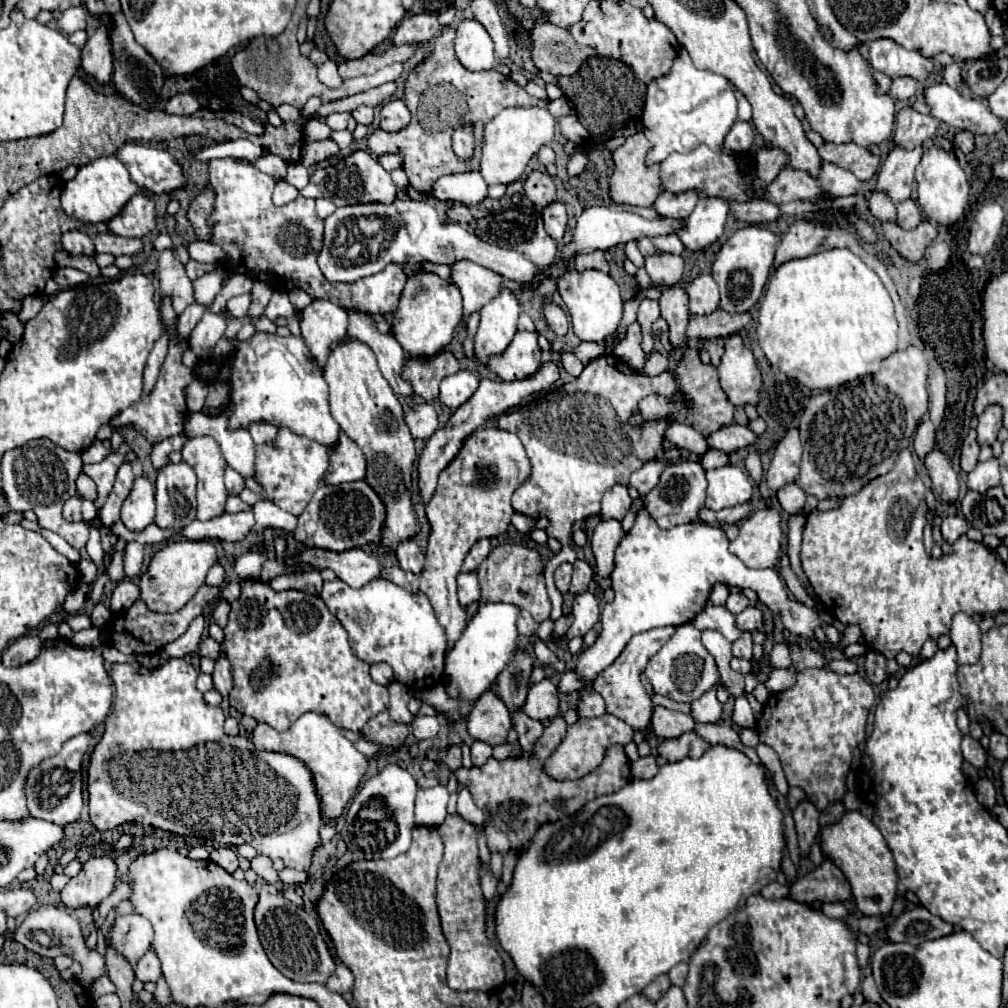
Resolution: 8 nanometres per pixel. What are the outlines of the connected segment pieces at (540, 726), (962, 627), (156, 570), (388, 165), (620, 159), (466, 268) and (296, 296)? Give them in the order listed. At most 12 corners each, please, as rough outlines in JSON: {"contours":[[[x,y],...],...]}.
{"contours":[[[522,709],[512,713],[514,729],[524,755],[542,735],[544,723],[526,717]],[[966,613],[954,615],[950,639],[958,663],[980,657],[980,627]],[[166,541],[140,577],[140,597],[174,613],[216,563],[208,541]],[[386,153],[378,161],[386,171],[402,167],[402,155]],[[642,131],[614,153],[610,195],[616,203],[654,207],[660,165],[646,167]],[[472,261],[454,263],[452,281],[464,297],[462,321],[506,285],[526,289]],[[300,288],[288,292],[296,310],[302,310],[313,299]]]}

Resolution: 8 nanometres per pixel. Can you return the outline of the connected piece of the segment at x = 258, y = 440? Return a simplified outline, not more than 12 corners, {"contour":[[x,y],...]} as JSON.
{"contour":[[270,423],[250,425],[256,445],[274,445],[278,429]]}

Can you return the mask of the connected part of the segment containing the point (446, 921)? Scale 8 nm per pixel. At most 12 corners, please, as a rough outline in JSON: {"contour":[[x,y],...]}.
{"contour":[[438,825],[438,913],[448,987],[498,991],[504,961],[486,935],[478,833]]}

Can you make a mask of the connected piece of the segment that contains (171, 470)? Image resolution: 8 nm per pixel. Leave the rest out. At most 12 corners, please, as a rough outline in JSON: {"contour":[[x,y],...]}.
{"contour":[[168,463],[156,479],[160,529],[196,519],[196,473]]}

